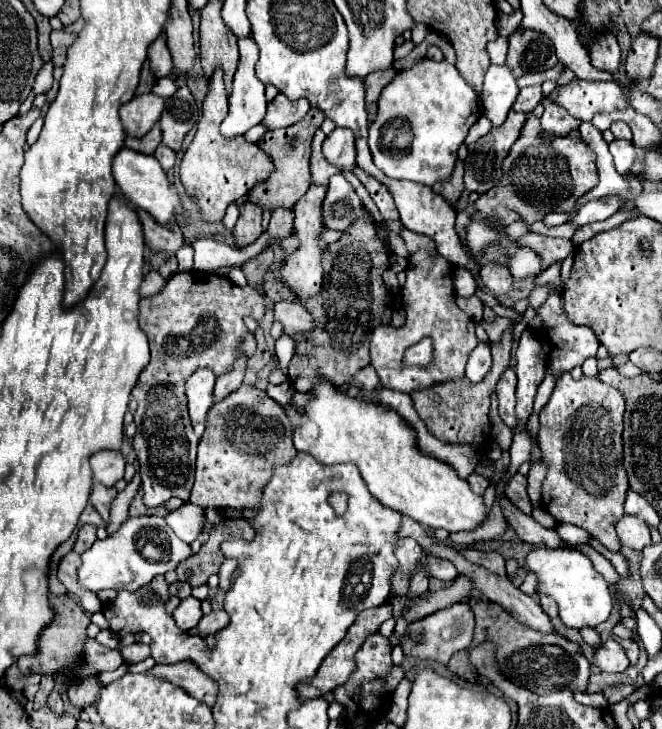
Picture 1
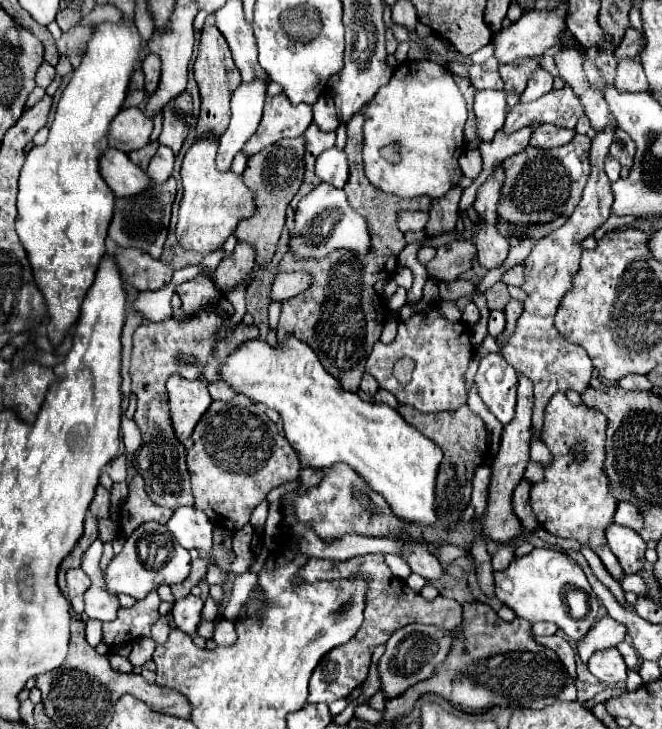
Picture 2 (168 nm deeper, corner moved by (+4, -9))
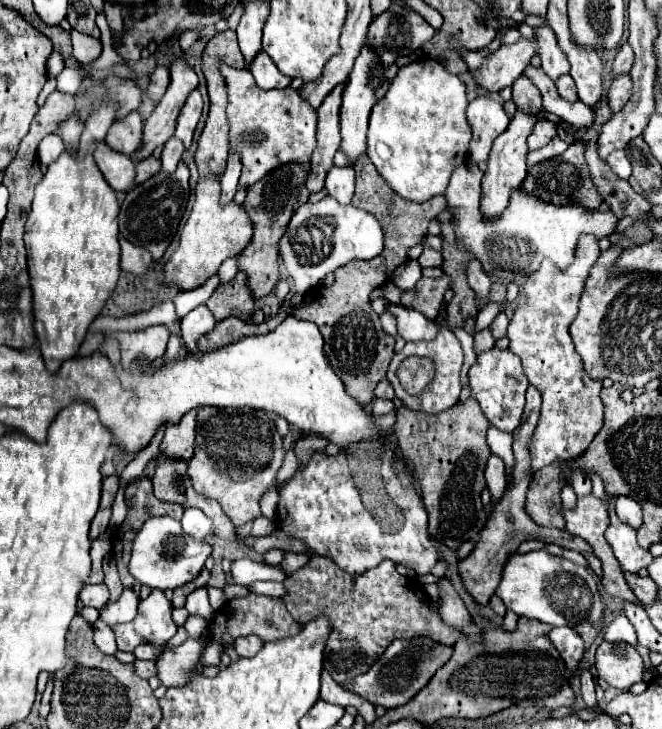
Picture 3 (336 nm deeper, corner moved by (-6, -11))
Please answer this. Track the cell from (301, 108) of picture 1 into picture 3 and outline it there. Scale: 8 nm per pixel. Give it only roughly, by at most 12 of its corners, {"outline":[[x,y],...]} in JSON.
{"outline":[[220,65],[240,185],[310,169],[318,113],[298,89],[260,89]]}

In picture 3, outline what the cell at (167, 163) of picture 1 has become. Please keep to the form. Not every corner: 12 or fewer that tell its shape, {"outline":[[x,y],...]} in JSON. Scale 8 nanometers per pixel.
{"outline":[[166,141],[162,171],[174,173],[182,153],[182,141]]}

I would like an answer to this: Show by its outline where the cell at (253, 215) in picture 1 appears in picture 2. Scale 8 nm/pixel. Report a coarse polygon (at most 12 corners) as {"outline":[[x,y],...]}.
{"outline":[[238,243],[212,275],[224,295],[254,269],[254,249]]}

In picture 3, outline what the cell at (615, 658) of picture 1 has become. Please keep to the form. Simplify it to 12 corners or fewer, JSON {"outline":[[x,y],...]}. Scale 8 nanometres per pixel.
{"outline":[[600,643],[602,681],[630,689],[642,679],[642,657],[626,643]]}

